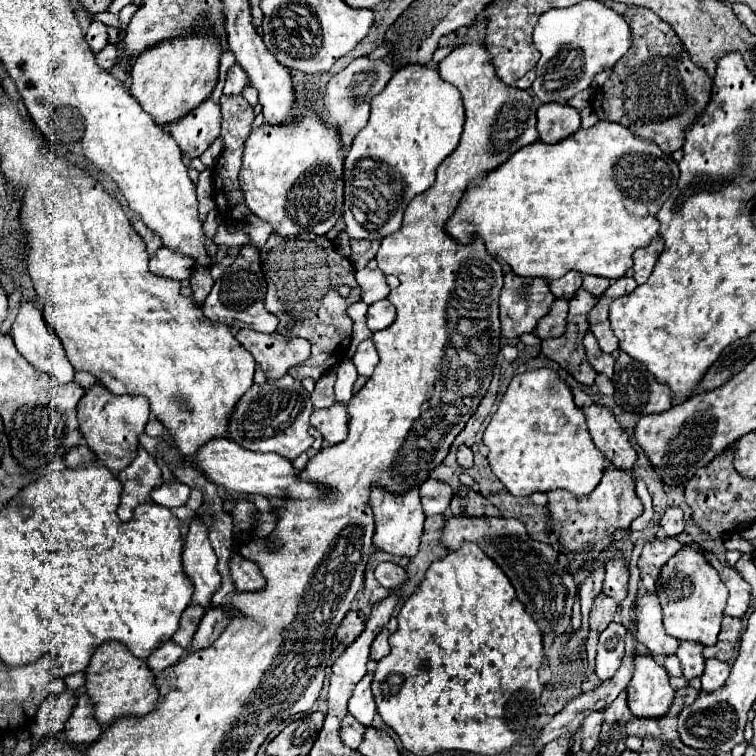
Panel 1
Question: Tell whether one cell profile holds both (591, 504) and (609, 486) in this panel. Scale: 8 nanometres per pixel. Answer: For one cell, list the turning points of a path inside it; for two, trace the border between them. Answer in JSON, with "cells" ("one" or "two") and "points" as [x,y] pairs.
{"cells":"one","points":[[599,492]]}

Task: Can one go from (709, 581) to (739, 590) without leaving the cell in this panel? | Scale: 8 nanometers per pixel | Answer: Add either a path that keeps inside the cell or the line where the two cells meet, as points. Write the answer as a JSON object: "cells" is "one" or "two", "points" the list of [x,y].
{"cells":"two","points":[[701,550],[706,561],[716,569],[722,583],[728,588],[729,597],[724,611],[725,616]]}

